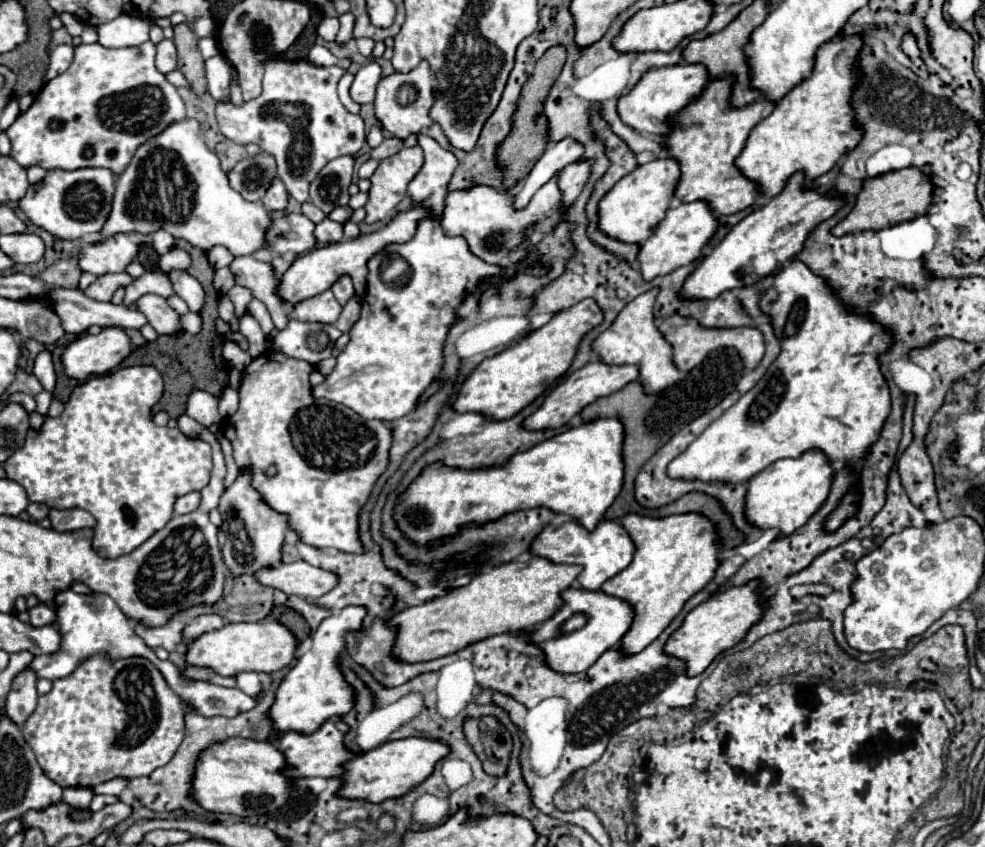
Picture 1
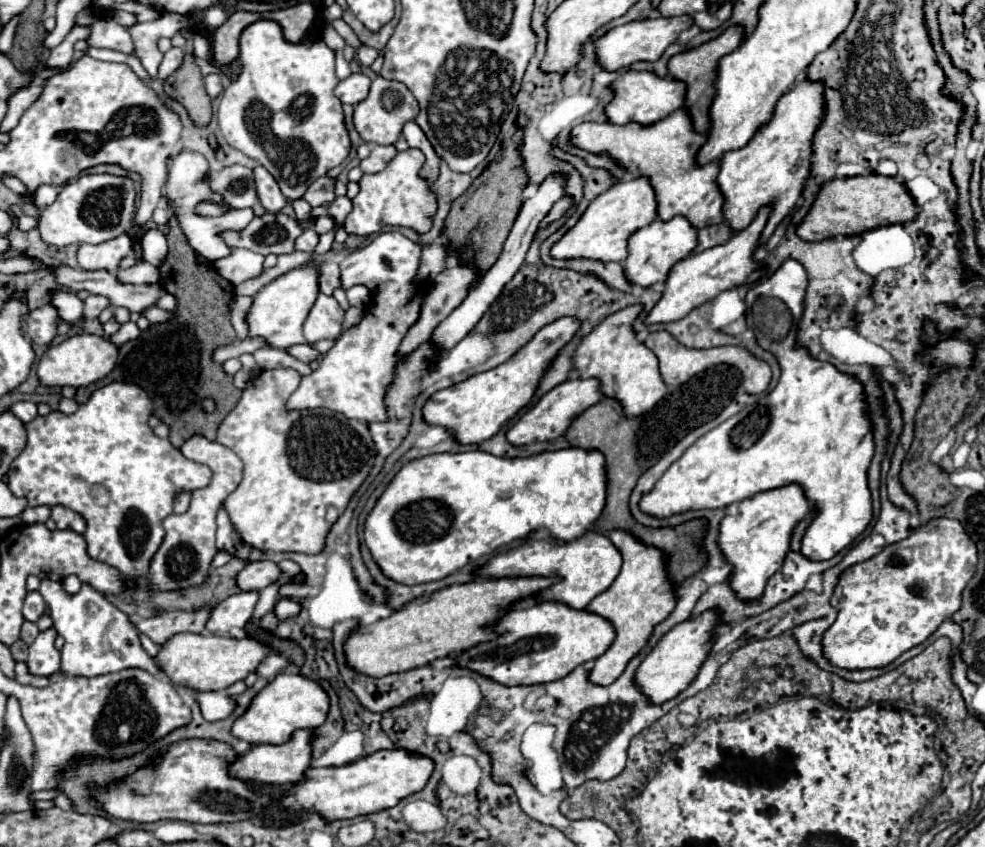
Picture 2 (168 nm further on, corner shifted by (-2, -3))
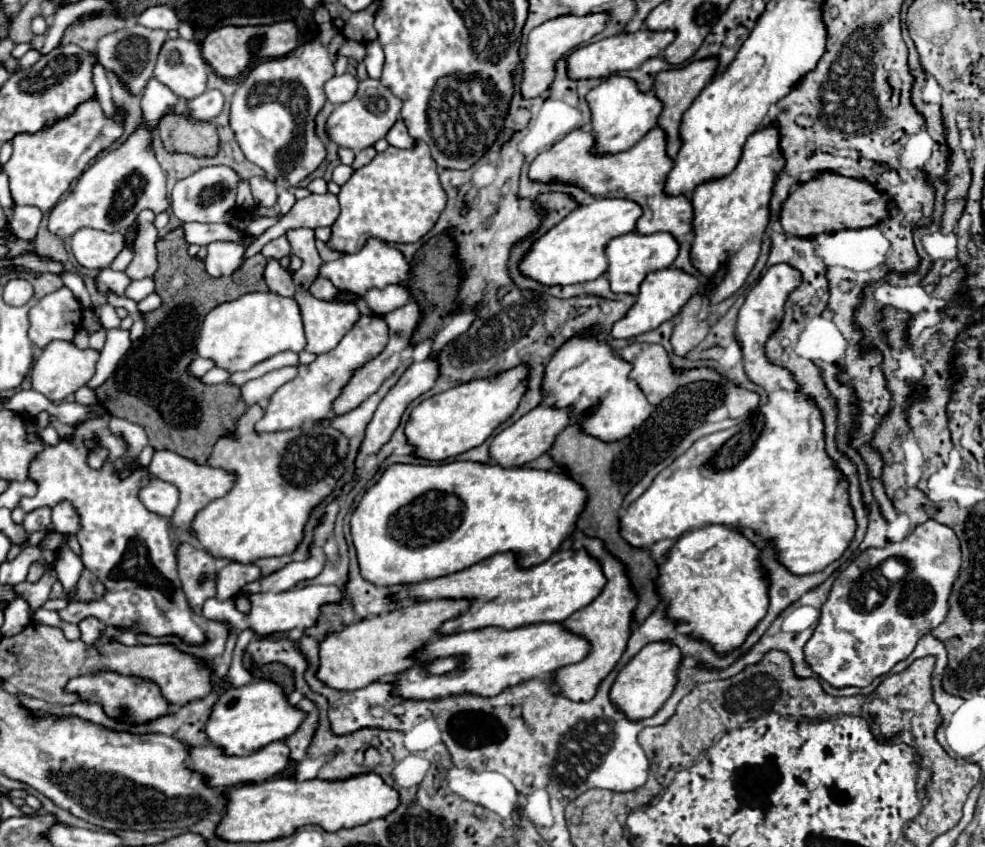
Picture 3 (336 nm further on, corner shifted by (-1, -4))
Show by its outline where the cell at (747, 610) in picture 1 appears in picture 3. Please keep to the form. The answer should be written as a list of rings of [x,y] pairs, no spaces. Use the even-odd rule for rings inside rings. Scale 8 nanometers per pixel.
[[[650,643],[648,647],[642,647],[642,651],[630,659],[624,669],[618,673],[616,681],[610,687],[610,701],[612,705],[626,715],[630,721],[640,721],[654,717],[656,711],[666,703],[666,699],[672,695],[676,685],[676,675],[680,669],[680,651],[672,643]]]

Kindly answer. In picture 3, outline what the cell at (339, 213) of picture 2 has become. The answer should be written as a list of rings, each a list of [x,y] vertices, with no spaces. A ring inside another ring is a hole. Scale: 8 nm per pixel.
[[[332,193],[308,195],[306,199],[296,201],[294,207],[276,225],[272,225],[262,237],[258,237],[252,245],[248,245],[244,251],[244,259],[256,255],[268,241],[282,237],[288,229],[330,227],[338,215],[340,215],[340,205],[336,195]]]

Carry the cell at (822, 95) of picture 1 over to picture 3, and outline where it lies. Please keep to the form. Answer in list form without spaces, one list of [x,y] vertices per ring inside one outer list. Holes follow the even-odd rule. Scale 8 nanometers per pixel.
[[[770,125],[748,137],[740,161],[730,175],[700,185],[690,197],[694,207],[690,261],[706,279],[712,279],[718,271],[724,271],[722,281],[706,291],[712,305],[736,293],[758,259],[762,235],[770,219],[768,199],[780,167],[784,167],[784,157],[780,155],[780,133]],[[762,173],[770,179],[762,179]]]

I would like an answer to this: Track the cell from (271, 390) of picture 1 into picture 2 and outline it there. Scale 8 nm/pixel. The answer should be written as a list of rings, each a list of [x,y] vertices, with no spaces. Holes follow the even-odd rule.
[[[293,368],[261,370],[243,390],[241,400],[221,422],[217,442],[231,448],[243,460],[243,480],[233,494],[227,496],[225,508],[233,528],[253,548],[275,552],[319,554],[325,550],[325,538],[337,518],[345,512],[353,494],[369,476],[375,464],[375,446],[369,426],[363,420],[349,420],[333,410],[289,410],[287,400],[301,384],[301,374]]]

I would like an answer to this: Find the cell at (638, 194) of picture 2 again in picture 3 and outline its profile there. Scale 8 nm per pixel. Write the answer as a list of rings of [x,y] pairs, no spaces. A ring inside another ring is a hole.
[[[596,199],[590,205],[580,205],[532,243],[524,259],[518,263],[518,269],[522,275],[546,287],[592,281],[608,269],[608,261],[604,259],[604,247],[608,241],[634,231],[640,215],[640,205],[628,199]]]

